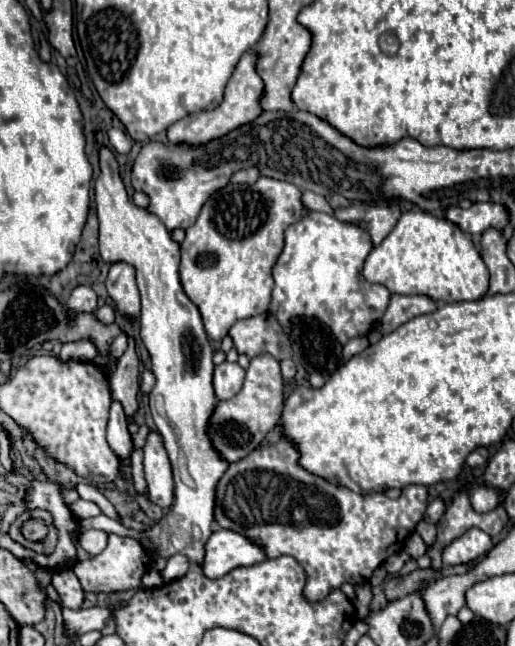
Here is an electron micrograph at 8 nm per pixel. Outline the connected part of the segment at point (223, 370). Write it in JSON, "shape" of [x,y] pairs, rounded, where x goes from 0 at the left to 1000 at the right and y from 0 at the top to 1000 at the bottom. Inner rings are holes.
{"shape":[[[435,560],[416,573],[416,604],[423,619],[443,619],[470,601],[474,573],[462,563]]]}

